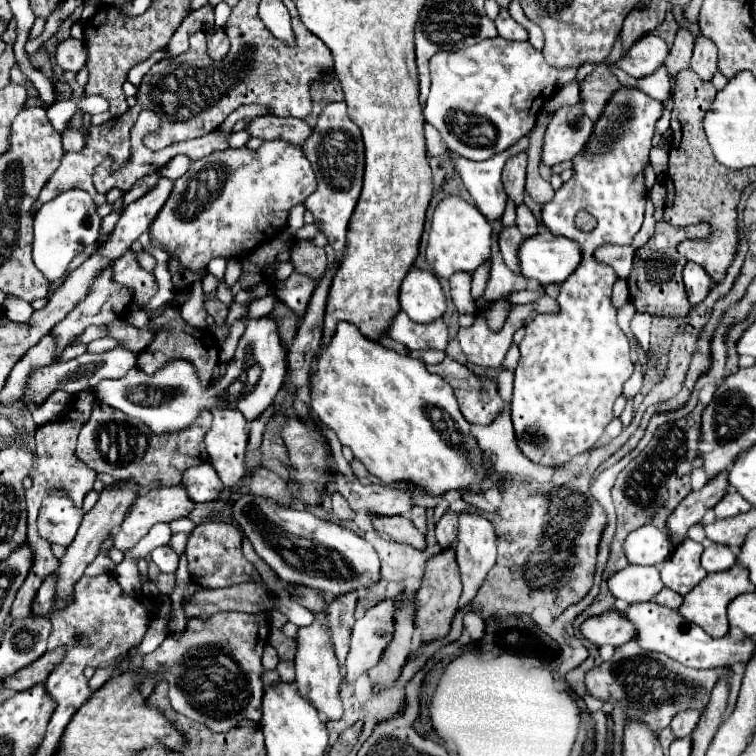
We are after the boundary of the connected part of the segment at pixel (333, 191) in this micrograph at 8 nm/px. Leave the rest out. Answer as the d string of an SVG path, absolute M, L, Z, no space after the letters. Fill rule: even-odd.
M330 103L320 113L316 127L312 129L310 137L302 145L312 169L316 173L318 189L312 193L310 199L304 201L306 209L314 215L314 223L320 225L320 231L326 235L328 245L334 247L336 255L344 251L346 245L346 229L352 217L352 211L358 203L358 195L362 189L362 175L364 175L364 143L356 123L346 115L346 103Z

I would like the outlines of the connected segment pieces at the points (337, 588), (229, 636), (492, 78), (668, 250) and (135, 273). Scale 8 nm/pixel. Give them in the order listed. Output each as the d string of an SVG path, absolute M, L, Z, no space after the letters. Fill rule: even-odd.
M242 495L236 501L236 523L250 539L254 551L288 585L298 583L328 595L346 595L380 581L380 559L366 539L340 523L318 519L306 509L280 507L270 499Z
M232 611L232 613L216 613L214 617L210 617L206 621L190 619L186 631L168 635L156 651L148 653L142 659L142 667L148 671L156 671L158 667L166 669L166 673L162 673L162 675L148 677L142 683L142 693L150 695L154 685L166 679L170 683L170 703L172 703L174 711L178 711L180 715L184 715L188 719L200 721L218 733L236 727L244 719L258 723L262 717L262 697L264 697L264 683L262 683L264 667L262 667L260 659L262 659L266 641L268 641L266 613L248 615L248 613Z
M486 39L460 51L440 51L430 59L432 87L424 121L440 131L444 145L466 159L486 161L522 139L536 123L546 97L576 79L574 67L550 67L528 41Z
M666 221L656 223L656 231L654 231L652 239L636 251L634 269L628 277L630 299L636 307L636 311L658 315L658 317L686 317L688 315L692 305L688 307L688 297L686 297L684 283L682 283L682 269L688 259L678 255L676 247L678 247L678 243L692 239L694 233L700 233L698 237L702 241L706 241L712 235L712 227L708 223L698 223L698 225L690 225L690 227L674 227Z
M126 251L116 263L114 263L114 281L120 285L130 285L134 289L134 307L146 307L152 293L158 291L154 275L144 271L138 261L134 259L132 251Z

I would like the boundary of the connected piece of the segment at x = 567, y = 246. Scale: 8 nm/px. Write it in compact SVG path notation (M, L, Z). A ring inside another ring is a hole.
M544 231L524 239L518 257L526 279L536 279L542 285L562 283L574 273L574 269L578 269L582 247L568 237Z

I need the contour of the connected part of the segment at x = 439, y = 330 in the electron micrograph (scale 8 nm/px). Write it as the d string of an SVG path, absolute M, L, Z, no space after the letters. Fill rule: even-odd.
M400 311L392 325L388 335L396 341L402 343L404 347L412 349L446 349L448 345L448 327L444 325L442 319L430 323L430 325L418 325L406 317L404 311Z

